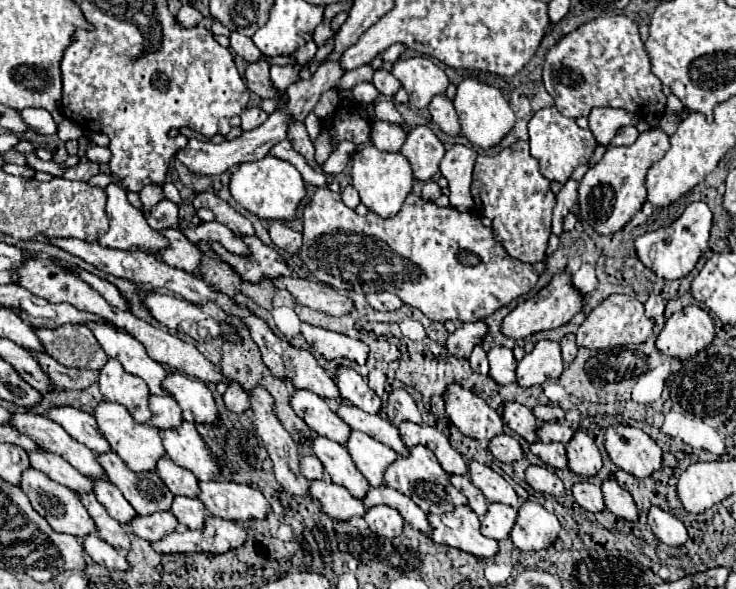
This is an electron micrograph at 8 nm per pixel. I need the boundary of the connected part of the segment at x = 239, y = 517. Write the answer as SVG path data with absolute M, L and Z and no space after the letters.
M232 481L200 483L198 499L206 505L210 515L238 523L264 519L270 511L270 503L258 489Z

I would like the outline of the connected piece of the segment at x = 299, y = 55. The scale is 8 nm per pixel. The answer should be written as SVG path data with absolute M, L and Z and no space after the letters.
M308 41L304 47L300 47L300 49L294 53L294 57L296 57L300 63L306 63L306 59L312 59L314 53L316 53L316 43L314 43L314 41Z

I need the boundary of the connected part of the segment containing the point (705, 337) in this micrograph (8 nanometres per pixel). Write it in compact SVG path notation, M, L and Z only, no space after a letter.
M688 305L674 313L656 339L660 353L692 361L700 351L706 351L716 337L712 317L698 305Z

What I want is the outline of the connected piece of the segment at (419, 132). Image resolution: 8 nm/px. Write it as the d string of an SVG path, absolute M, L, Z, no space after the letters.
M420 125L408 133L400 153L410 161L418 181L430 181L438 173L438 165L444 157L444 145L428 127Z

